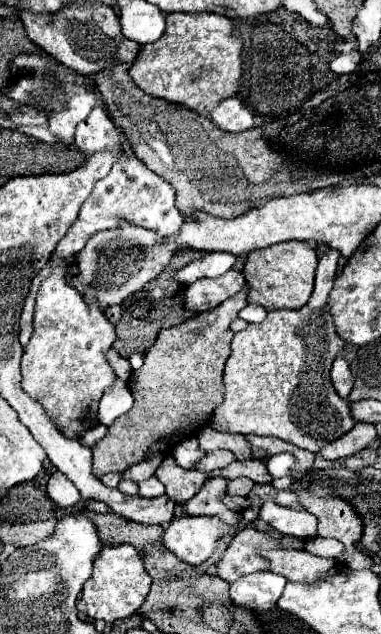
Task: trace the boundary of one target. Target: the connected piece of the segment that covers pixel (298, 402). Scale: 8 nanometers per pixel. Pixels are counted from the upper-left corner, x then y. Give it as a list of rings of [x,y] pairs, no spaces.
[[[329,250],[317,266],[315,288],[309,302],[299,310],[275,310],[269,312],[267,318],[259,324],[249,324],[245,330],[237,332],[231,342],[231,356],[225,366],[225,400],[219,410],[213,412],[211,428],[221,428],[223,432],[237,434],[259,434],[259,436],[275,436],[295,444],[297,448],[319,452],[325,444],[337,440],[353,428],[353,418],[349,412],[349,404],[339,398],[335,392],[329,370],[339,350],[343,348],[343,340],[335,334],[335,326],[329,314],[329,292],[335,280],[335,266],[339,260],[339,252]]]

